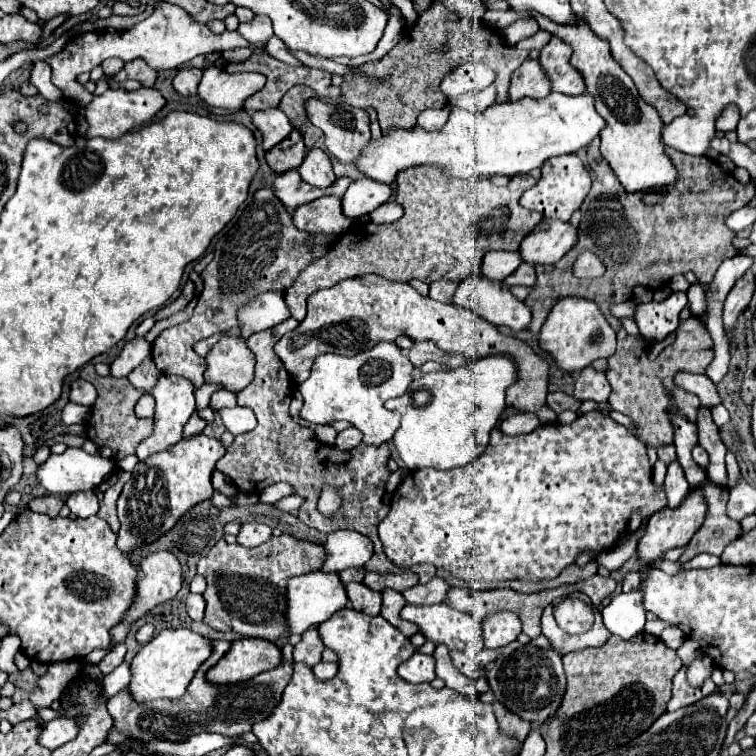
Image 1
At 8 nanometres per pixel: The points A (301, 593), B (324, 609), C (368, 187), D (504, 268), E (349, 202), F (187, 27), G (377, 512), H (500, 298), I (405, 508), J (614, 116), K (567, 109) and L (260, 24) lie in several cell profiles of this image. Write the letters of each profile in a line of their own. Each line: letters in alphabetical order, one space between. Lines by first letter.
A B
C E
D
F
G
H
I
J
K
L

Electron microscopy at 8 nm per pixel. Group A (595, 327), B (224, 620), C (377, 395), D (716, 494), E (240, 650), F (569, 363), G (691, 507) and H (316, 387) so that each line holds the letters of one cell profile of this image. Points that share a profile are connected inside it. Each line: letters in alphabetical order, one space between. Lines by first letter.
A F
B
C H
D
E
G

